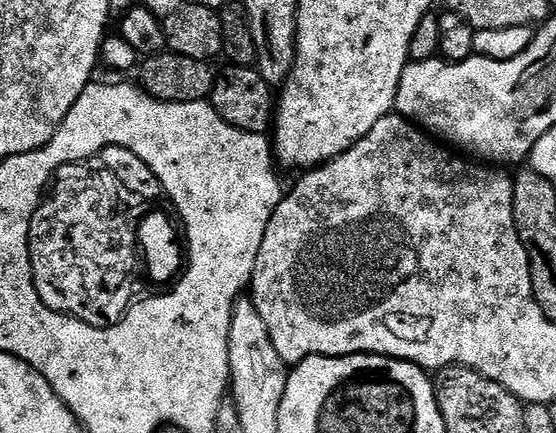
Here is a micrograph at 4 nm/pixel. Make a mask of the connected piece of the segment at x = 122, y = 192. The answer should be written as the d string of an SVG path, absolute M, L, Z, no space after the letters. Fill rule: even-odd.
M113 148L108 156L100 154L87 160L87 168L103 168L103 172L83 172L77 163L66 164L55 173L53 187L35 211L31 223L31 265L37 294L45 306L64 316L74 316L76 320L83 320L95 328L110 328L119 323L127 309L135 304L148 300L150 296L164 296L172 292L181 278L185 278L191 247L185 222L177 218L163 185L155 179L149 166L141 162L141 158L124 149ZM83 176L91 180L91 188L99 188L99 192L87 192L87 200L83 200L83 220L91 220L91 216L95 216L99 232L111 232L111 228L103 228L103 216L111 216L111 204L115 204L115 220L127 220L127 224L135 228L135 236L131 236L131 240L79 240L79 192L83 192L83 188L79 188L79 180L83 180Z

